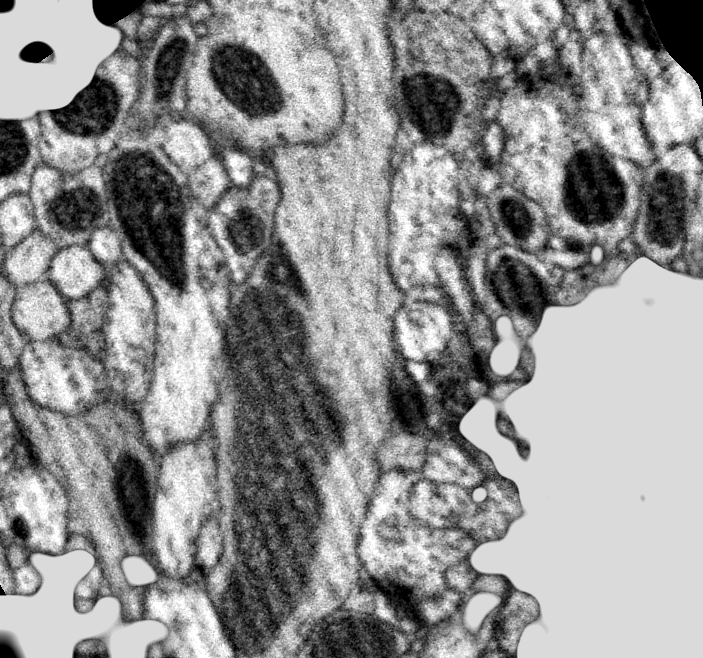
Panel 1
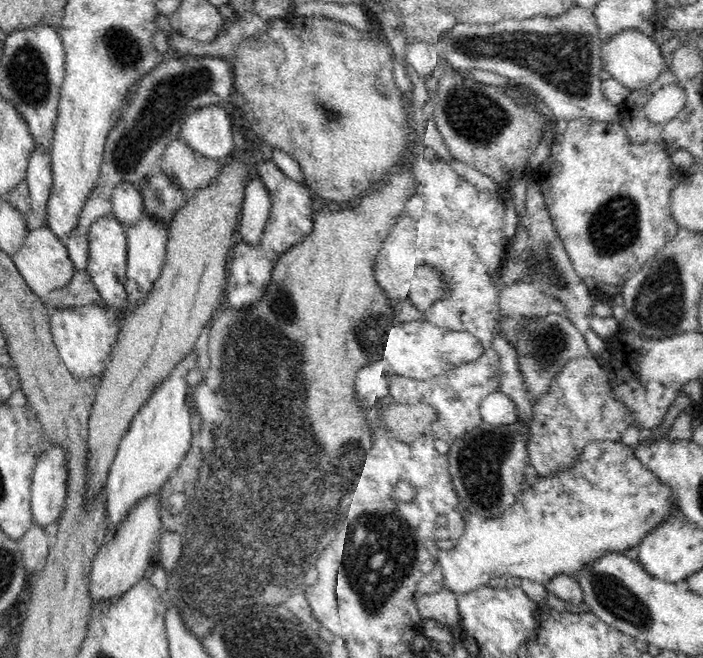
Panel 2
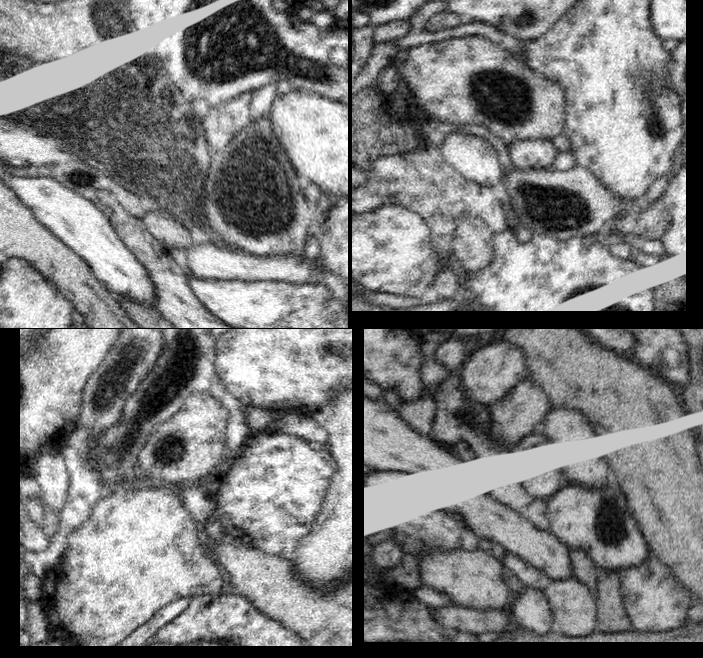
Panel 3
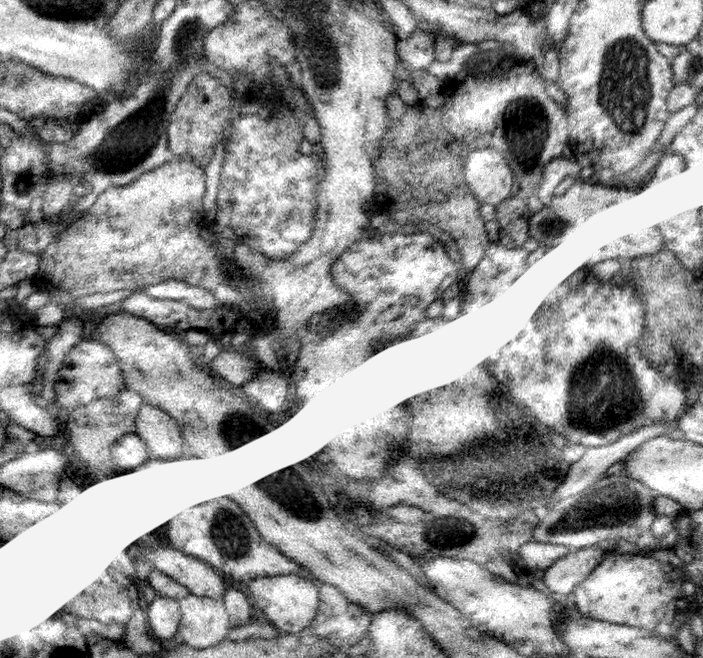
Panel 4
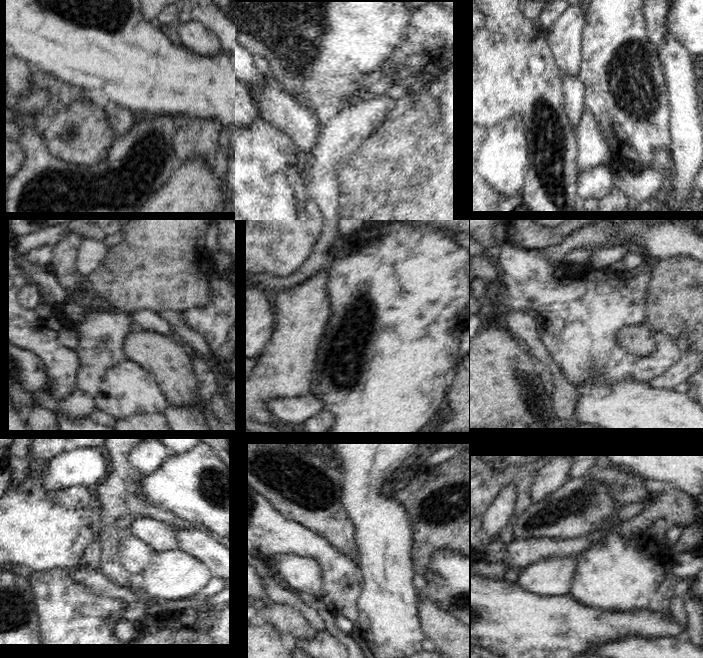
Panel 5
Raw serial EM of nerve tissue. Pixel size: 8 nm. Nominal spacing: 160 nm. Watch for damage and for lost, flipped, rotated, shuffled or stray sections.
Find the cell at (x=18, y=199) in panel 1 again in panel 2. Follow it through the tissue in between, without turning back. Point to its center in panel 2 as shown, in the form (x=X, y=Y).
(x=38, y=179)

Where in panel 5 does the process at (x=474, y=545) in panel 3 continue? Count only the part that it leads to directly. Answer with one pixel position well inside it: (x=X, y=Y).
(x=84, y=466)

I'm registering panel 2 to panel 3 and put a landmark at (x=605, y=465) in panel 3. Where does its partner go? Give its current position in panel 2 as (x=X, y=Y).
(x=156, y=266)

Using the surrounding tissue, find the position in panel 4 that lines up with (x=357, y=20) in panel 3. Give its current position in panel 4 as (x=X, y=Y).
(x=408, y=56)

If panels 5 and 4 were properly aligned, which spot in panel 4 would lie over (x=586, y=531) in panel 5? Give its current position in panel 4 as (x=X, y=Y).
(x=592, y=536)

